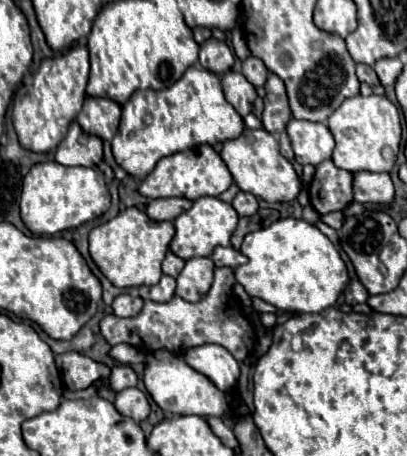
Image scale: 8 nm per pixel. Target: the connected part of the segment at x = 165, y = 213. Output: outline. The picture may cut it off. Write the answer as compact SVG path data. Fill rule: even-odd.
M171 197L171 199L153 199L147 205L147 215L153 221L173 221L179 213L187 211L193 203L185 197Z

